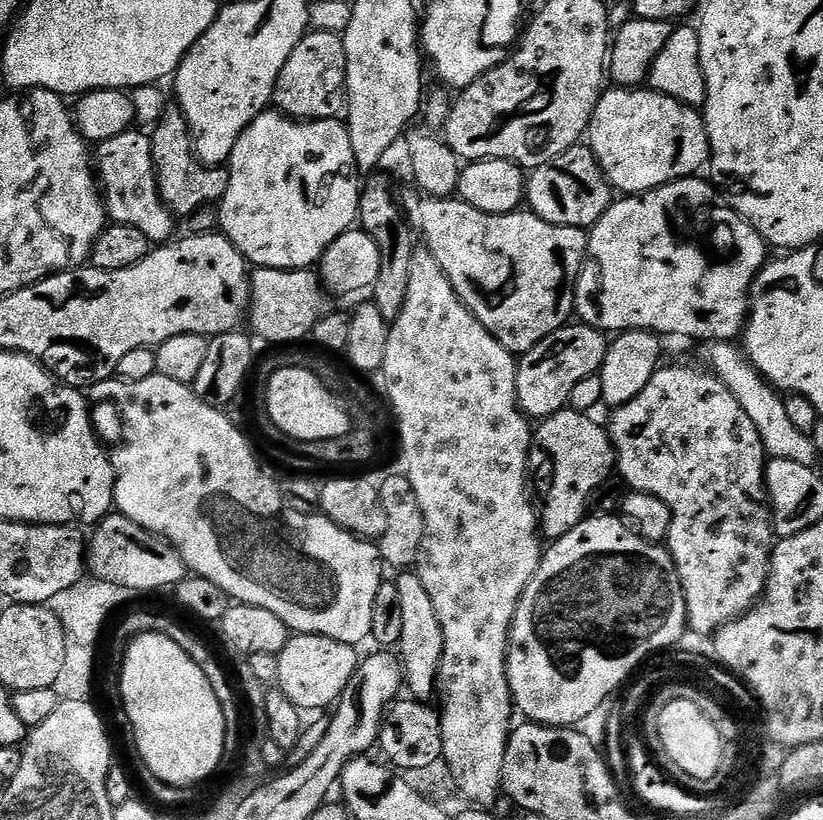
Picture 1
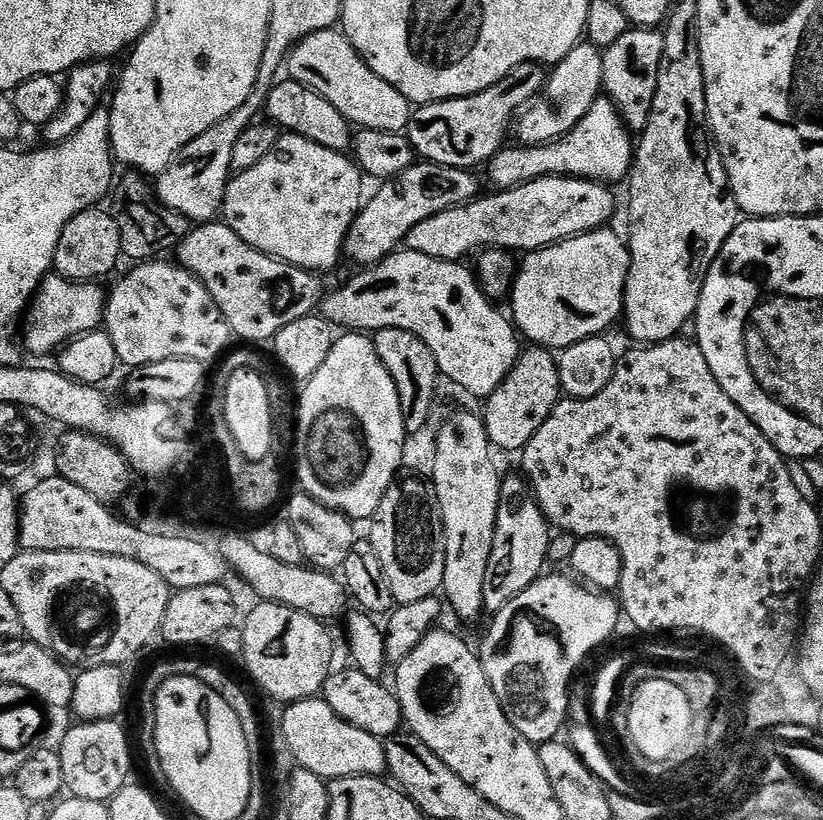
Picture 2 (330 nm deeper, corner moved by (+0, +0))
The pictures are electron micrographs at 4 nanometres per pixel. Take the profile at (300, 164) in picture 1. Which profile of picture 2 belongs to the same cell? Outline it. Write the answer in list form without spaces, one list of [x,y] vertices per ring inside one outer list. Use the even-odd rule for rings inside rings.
[[[284,134],[258,166],[237,172],[229,179],[222,220],[234,230],[234,234],[238,234],[238,238],[242,238],[242,242],[254,246],[259,252],[276,260],[285,260],[293,269],[304,268],[308,272],[323,274],[339,262],[350,226],[360,213],[360,176],[361,169],[345,153],[318,146],[318,142],[310,142],[310,138]]]

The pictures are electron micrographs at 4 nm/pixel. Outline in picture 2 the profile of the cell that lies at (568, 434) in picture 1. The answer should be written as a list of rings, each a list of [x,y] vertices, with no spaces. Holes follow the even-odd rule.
[[[505,475],[501,479],[500,505],[497,510],[496,529],[494,530],[493,550],[490,551],[489,569],[486,570],[484,612],[495,614],[506,606],[522,590],[526,590],[535,580],[539,580],[545,571],[544,563],[548,560],[548,532],[550,525],[540,509],[540,504],[532,494],[532,489],[523,475]]]

